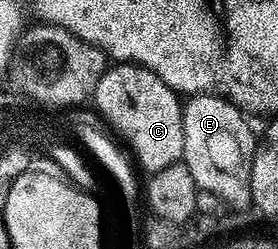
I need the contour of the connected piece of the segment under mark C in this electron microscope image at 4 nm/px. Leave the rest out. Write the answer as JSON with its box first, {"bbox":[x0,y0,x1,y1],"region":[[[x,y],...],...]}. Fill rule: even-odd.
{"bbox":[94,63,184,173],"region":[[[116,63],[105,70],[94,96],[95,110],[132,146],[135,162],[155,173],[181,162],[184,157],[182,99],[162,77],[134,63]],[[136,154],[136,157],[135,155]]]}

